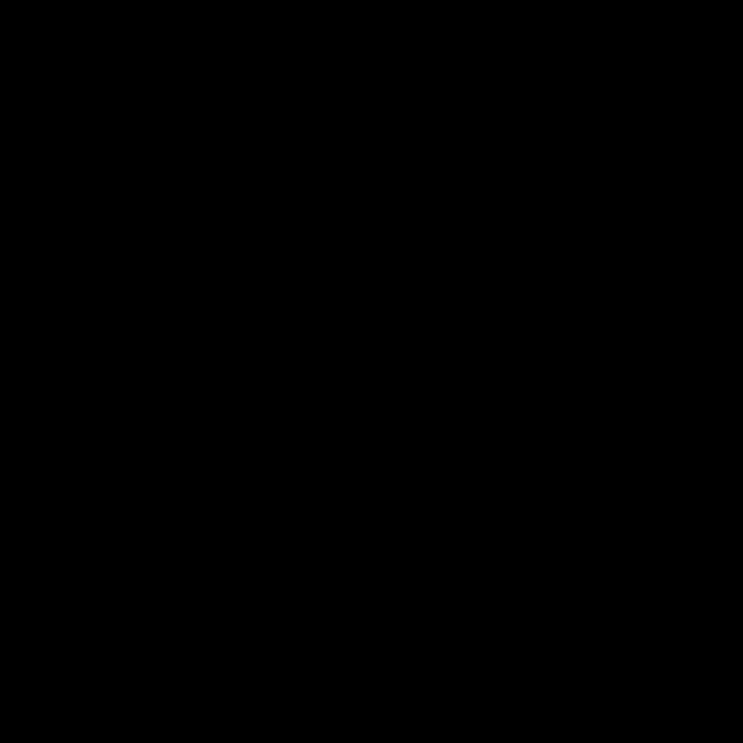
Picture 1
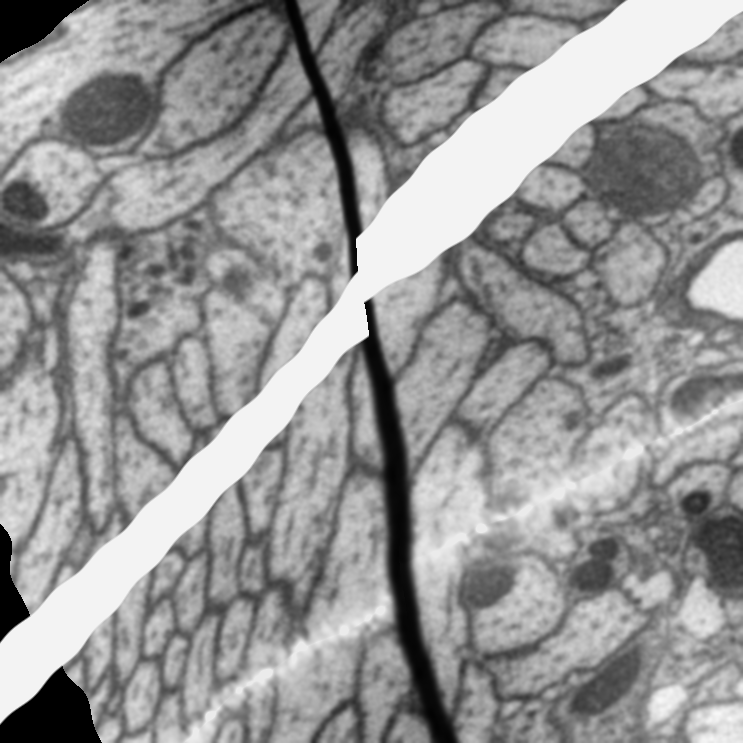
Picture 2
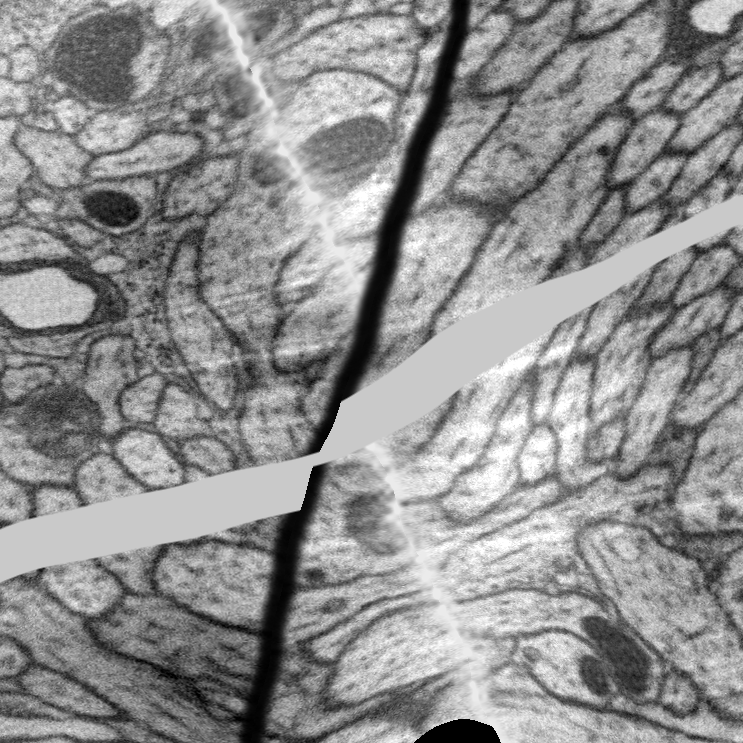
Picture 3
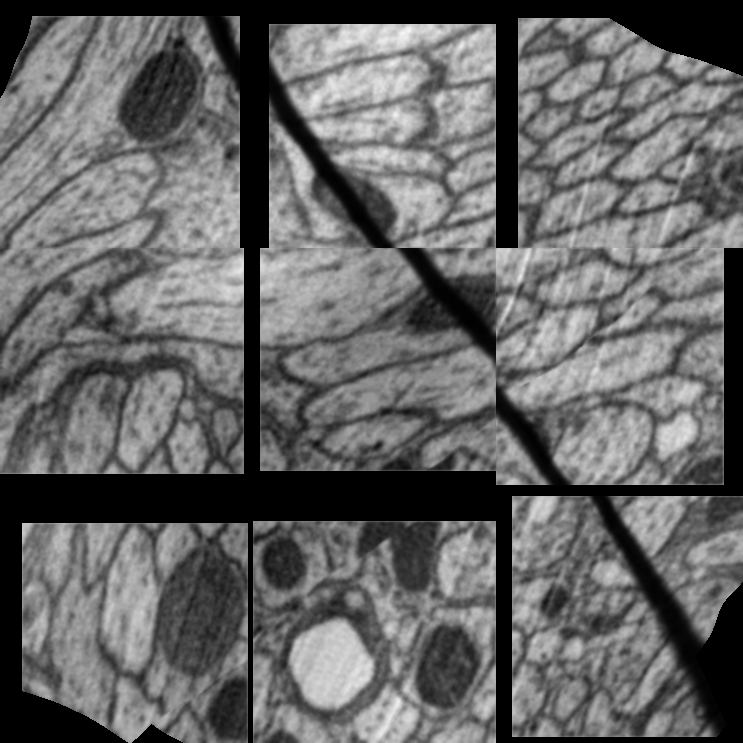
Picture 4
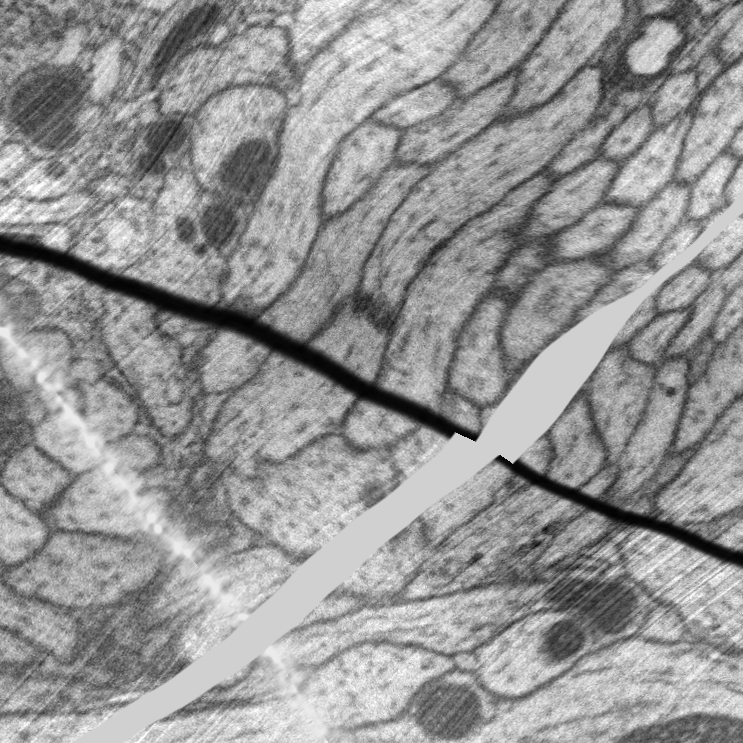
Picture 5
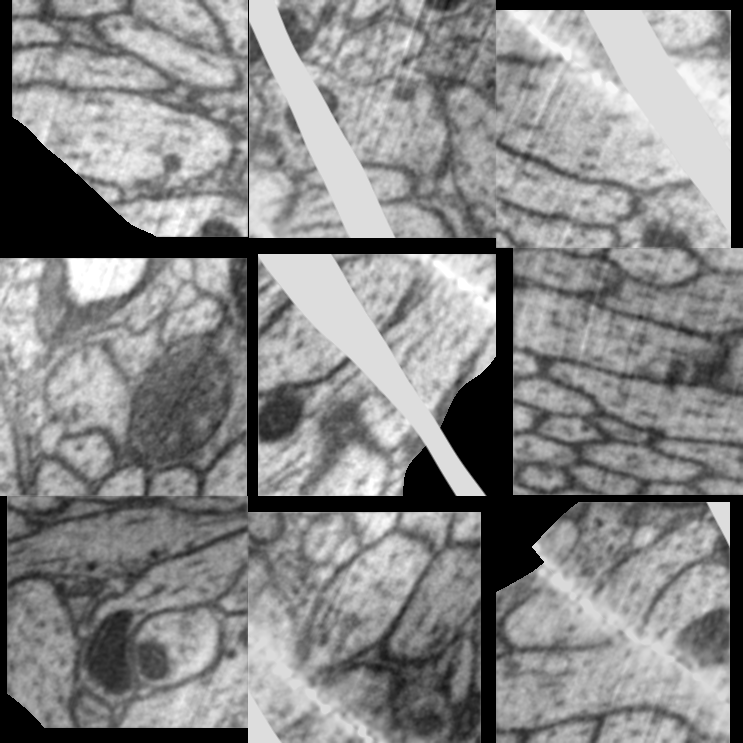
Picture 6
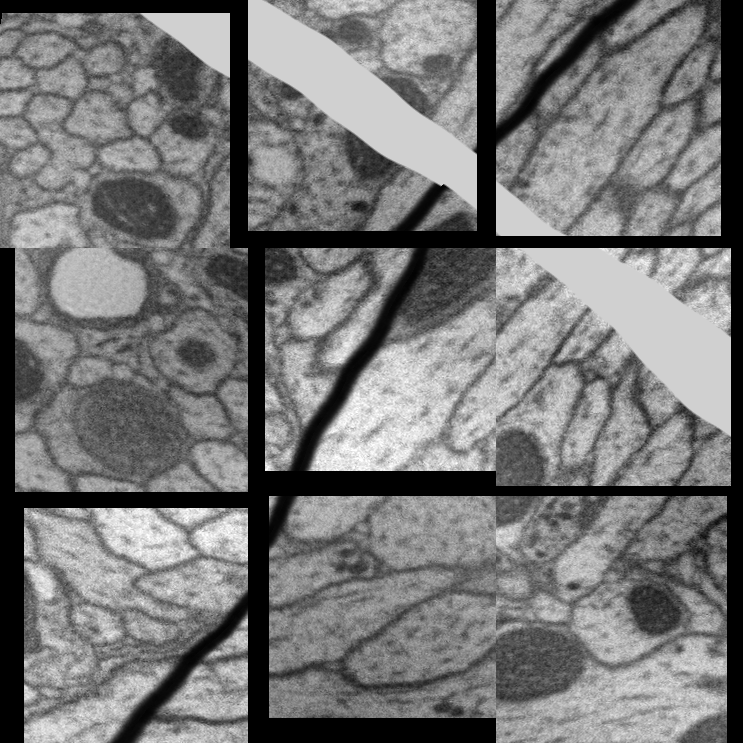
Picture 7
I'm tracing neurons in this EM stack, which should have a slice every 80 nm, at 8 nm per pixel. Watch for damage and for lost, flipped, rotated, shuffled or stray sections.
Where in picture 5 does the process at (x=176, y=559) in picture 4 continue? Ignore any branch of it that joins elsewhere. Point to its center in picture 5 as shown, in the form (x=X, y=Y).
(x=27, y=472)

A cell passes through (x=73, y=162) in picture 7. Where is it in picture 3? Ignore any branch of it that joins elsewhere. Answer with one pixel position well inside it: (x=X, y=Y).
(x=6, y=167)

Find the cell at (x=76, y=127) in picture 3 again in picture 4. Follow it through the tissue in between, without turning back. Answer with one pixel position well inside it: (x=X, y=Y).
(x=545, y=646)

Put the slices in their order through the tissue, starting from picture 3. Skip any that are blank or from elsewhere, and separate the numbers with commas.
3, 6, 5, 2, 7, 4

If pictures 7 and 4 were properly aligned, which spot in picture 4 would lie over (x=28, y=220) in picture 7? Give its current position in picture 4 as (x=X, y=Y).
(x=380, y=739)

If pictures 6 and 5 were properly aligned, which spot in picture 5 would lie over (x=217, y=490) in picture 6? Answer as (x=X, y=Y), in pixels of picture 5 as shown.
(x=0, y=517)

